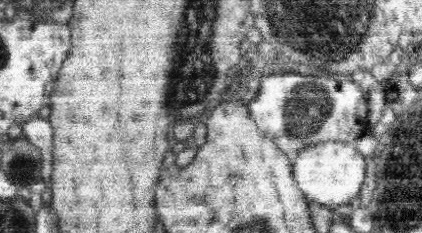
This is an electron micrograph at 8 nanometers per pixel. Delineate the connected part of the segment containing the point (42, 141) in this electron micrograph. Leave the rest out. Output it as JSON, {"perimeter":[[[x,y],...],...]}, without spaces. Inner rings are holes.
{"perimeter":[[[40,116],[32,117],[27,123],[22,126],[22,134],[27,136],[42,153],[42,179],[50,182],[52,178],[52,165],[51,161],[51,144],[53,143],[53,126],[51,122]]]}

